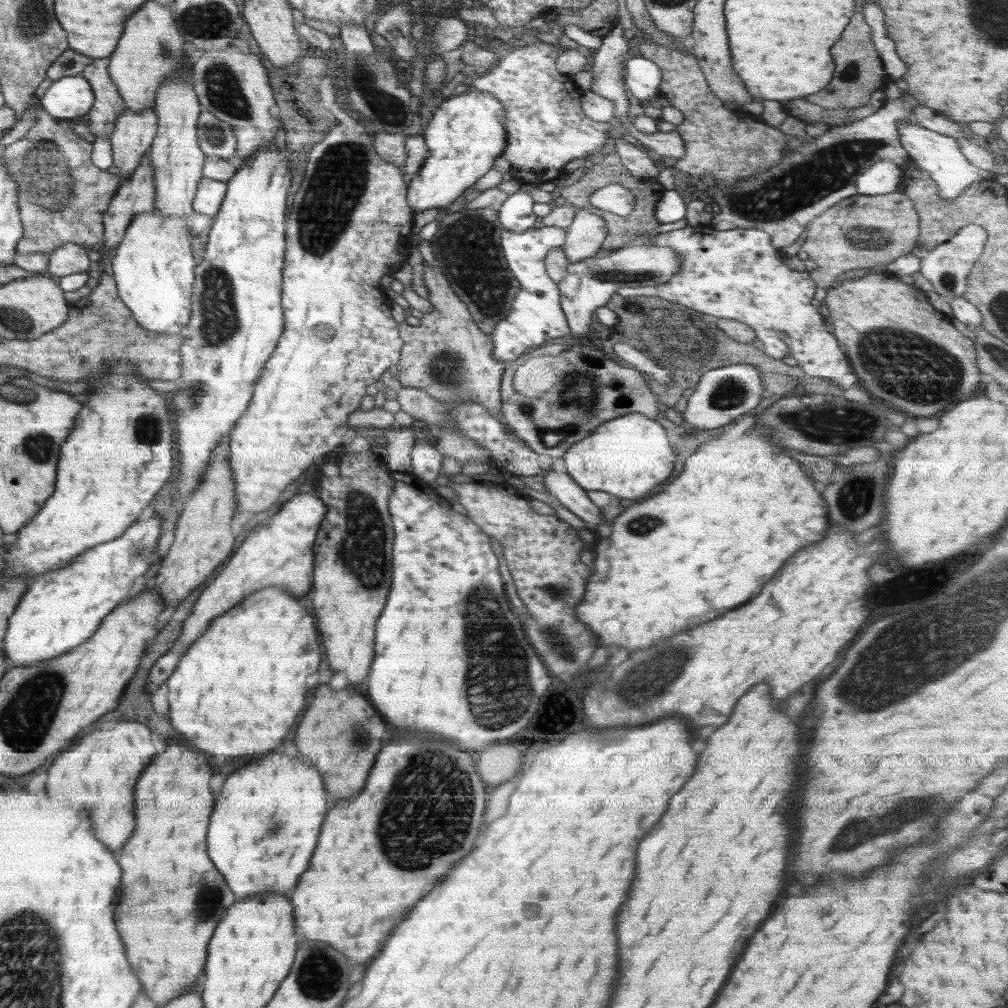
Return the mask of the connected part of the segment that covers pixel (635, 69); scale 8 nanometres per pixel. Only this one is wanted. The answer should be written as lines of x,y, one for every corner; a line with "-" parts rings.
640,55
626,60
625,84
638,100
646,102
659,97
658,88
663,81
663,72
654,61

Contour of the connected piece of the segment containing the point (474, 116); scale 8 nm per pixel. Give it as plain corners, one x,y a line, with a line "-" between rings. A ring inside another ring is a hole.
472,89
459,95
446,95
439,105
423,133
428,150
426,159
407,188
407,204
413,218
416,214
433,208
450,209
461,193
493,168
494,161
501,156
506,146
506,110
492,94

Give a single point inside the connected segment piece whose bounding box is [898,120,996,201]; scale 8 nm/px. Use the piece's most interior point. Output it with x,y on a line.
938,154

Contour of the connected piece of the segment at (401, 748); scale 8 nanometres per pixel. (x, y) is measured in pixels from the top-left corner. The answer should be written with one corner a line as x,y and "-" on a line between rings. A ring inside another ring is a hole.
408,734
408,736
398,736
394,738
380,754
376,764
373,764
372,772
366,778
364,788
360,790
358,796
348,798
348,800
338,800
332,809
330,809
318,837
318,844
315,848
315,854
312,854
310,866
300,876
298,884
294,886
290,893
290,902
294,908
294,928
296,934
300,934
306,940
320,940
326,942
328,946
332,946
334,950
340,950
340,954
344,954
348,958
348,964
362,964
366,960
370,960
372,956
376,956
380,952
380,948
384,946
384,940
390,936
390,932
398,926
398,922
402,922
408,914
408,910
412,910
412,906
424,898
430,890
434,890
434,886
448,874
448,870
452,870
456,866
456,862
460,862
464,856
468,856
474,850
474,840
480,832
480,824
482,824
482,814
484,814
484,786
478,778
478,774
474,772
474,762
470,752
460,752
454,746
444,744
438,738
432,738
432,734

